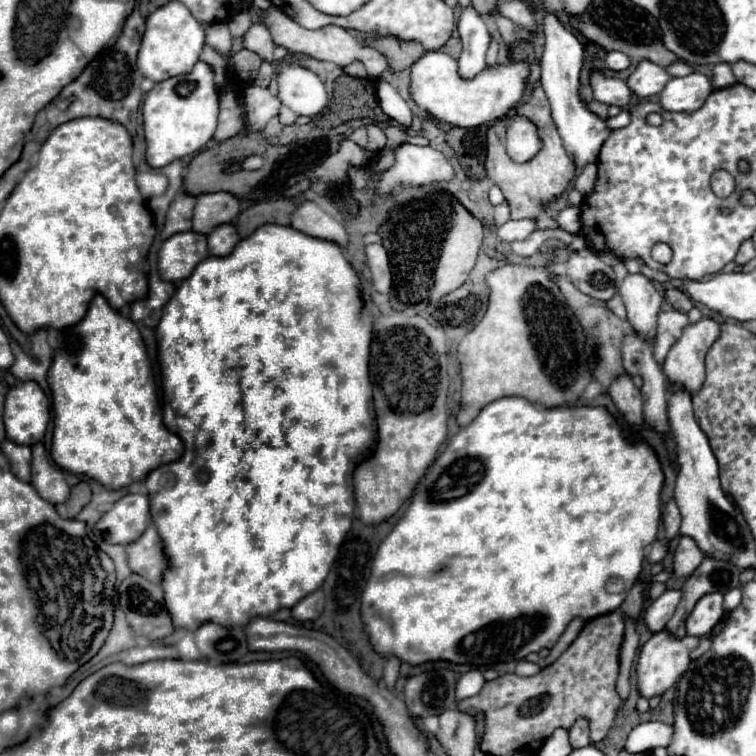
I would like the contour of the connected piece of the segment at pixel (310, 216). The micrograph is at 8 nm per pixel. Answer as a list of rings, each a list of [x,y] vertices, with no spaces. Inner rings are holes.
[[[304,200],[296,206],[296,210],[290,216],[290,226],[316,238],[338,242],[340,246],[346,246],[348,234],[342,222],[338,222],[334,216],[324,212],[316,202]]]

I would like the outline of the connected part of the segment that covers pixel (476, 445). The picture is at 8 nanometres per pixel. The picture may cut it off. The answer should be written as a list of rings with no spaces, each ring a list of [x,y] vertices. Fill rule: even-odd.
[[[500,398],[492,404],[488,404],[480,414],[478,418],[462,428],[452,440],[450,444],[446,446],[446,450],[434,460],[434,464],[428,468],[426,476],[422,478],[422,482],[418,484],[416,488],[416,494],[410,498],[410,504],[408,504],[408,510],[404,512],[404,516],[400,518],[400,522],[394,526],[394,530],[386,536],[386,540],[380,544],[378,548],[378,554],[374,558],[374,564],[372,564],[372,574],[370,574],[370,580],[362,592],[362,620],[366,624],[366,632],[370,634],[370,640],[372,640],[372,646],[376,648],[378,654],[382,656],[388,656],[388,654],[396,654],[400,660],[404,662],[410,662],[410,664],[422,664],[422,662],[428,662],[428,660],[450,660],[450,662],[456,662],[456,664],[472,664],[472,666],[486,666],[486,664],[496,664],[496,662],[508,662],[508,660],[522,660],[526,658],[528,654],[532,652],[540,652],[542,648],[552,648],[556,644],[556,640],[560,638],[560,634],[566,630],[566,626],[570,624],[570,620],[574,618],[582,618],[582,620],[590,620],[590,618],[596,618],[596,616],[602,616],[602,614],[608,614],[612,610],[616,610],[626,594],[610,594],[606,592],[604,584],[610,580],[610,578],[620,578],[624,582],[624,592],[628,592],[632,588],[632,584],[638,580],[640,572],[642,572],[642,562],[646,558],[646,546],[650,546],[654,540],[656,540],[656,534],[658,534],[658,526],[660,526],[660,506],[662,506],[662,500],[660,500],[660,494],[662,494],[662,488],[664,488],[664,472],[662,472],[662,464],[658,460],[658,454],[656,450],[646,442],[646,440],[638,440],[638,442],[632,442],[628,440],[624,434],[622,434],[622,428],[618,426],[616,418],[604,408],[604,406],[556,406],[556,408],[544,408],[544,406],[536,406],[536,404],[530,404],[528,400],[524,398]]]

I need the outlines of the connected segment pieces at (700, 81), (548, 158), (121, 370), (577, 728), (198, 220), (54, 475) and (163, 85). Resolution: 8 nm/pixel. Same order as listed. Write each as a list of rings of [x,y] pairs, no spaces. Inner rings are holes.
[[[694,72],[684,78],[672,78],[660,94],[660,104],[670,112],[694,112],[698,110],[712,92],[708,76]]]
[[[538,86],[532,92],[532,98],[520,106],[520,112],[538,124],[538,132],[542,138],[542,150],[536,154],[536,158],[526,164],[516,164],[508,158],[506,144],[504,144],[504,122],[498,122],[488,130],[488,154],[486,154],[486,174],[504,192],[504,198],[508,206],[512,208],[514,220],[540,216],[544,206],[552,204],[560,194],[564,194],[570,180],[574,178],[574,164],[568,158],[562,146],[560,134],[550,118],[550,104],[548,104],[548,98],[542,86]]]
[[[100,294],[90,302],[88,314],[80,324],[60,332],[60,346],[48,372],[48,382],[54,408],[54,438],[50,454],[60,468],[74,474],[86,474],[106,490],[120,490],[144,480],[150,470],[156,470],[166,462],[176,462],[182,456],[182,440],[176,434],[170,434],[162,422],[148,354],[136,324],[110,308]]]
[[[576,720],[574,726],[570,728],[570,744],[572,748],[584,748],[590,744],[588,738],[588,722],[586,720]]]
[[[230,192],[200,194],[196,198],[192,228],[196,232],[208,234],[214,226],[224,224],[224,222],[232,222],[238,216],[238,212],[240,212],[240,202]]]
[[[42,442],[32,446],[32,486],[40,498],[50,504],[62,504],[70,494],[70,486],[66,484],[62,470],[54,468]]]
[[[198,62],[194,70],[186,76],[174,76],[164,82],[158,82],[144,98],[142,118],[146,134],[146,162],[152,168],[162,168],[174,160],[200,152],[206,142],[214,136],[220,112],[218,88],[214,84],[214,72],[206,62]],[[180,82],[190,84],[190,94],[180,96],[176,86]]]

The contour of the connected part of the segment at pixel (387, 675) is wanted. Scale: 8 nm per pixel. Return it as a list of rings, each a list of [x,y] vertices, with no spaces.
[[[390,656],[388,662],[386,662],[386,666],[384,666],[384,684],[388,688],[394,688],[398,674],[400,674],[400,662],[398,662],[398,658]]]

